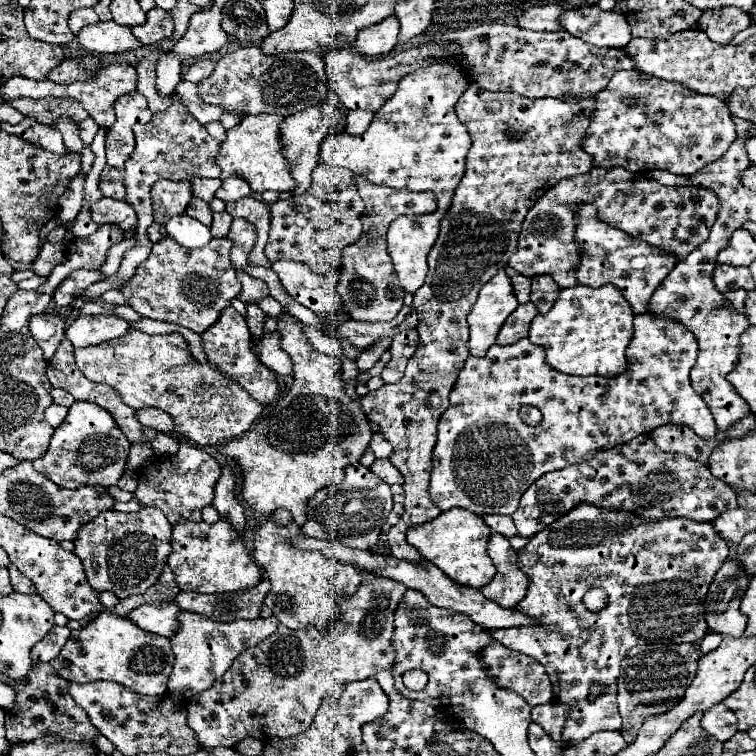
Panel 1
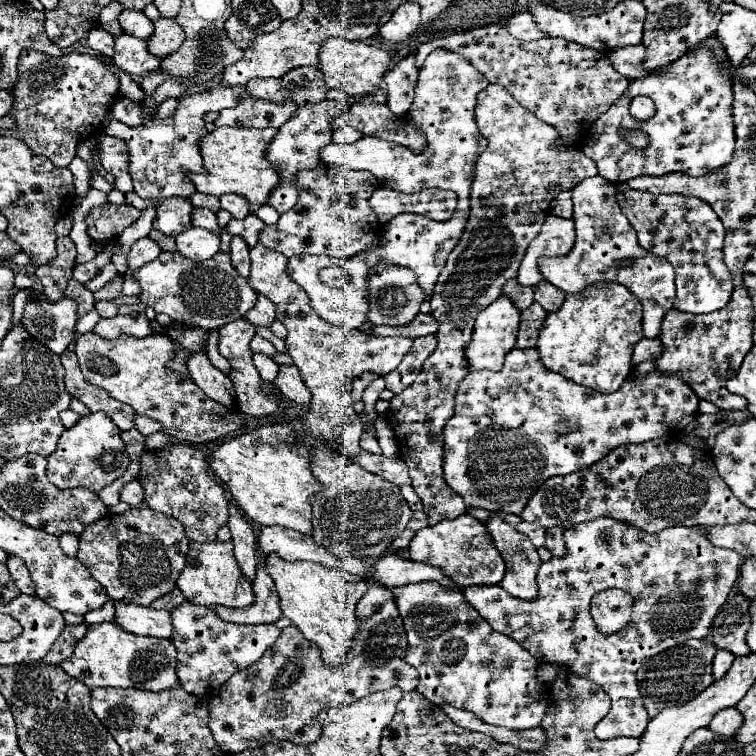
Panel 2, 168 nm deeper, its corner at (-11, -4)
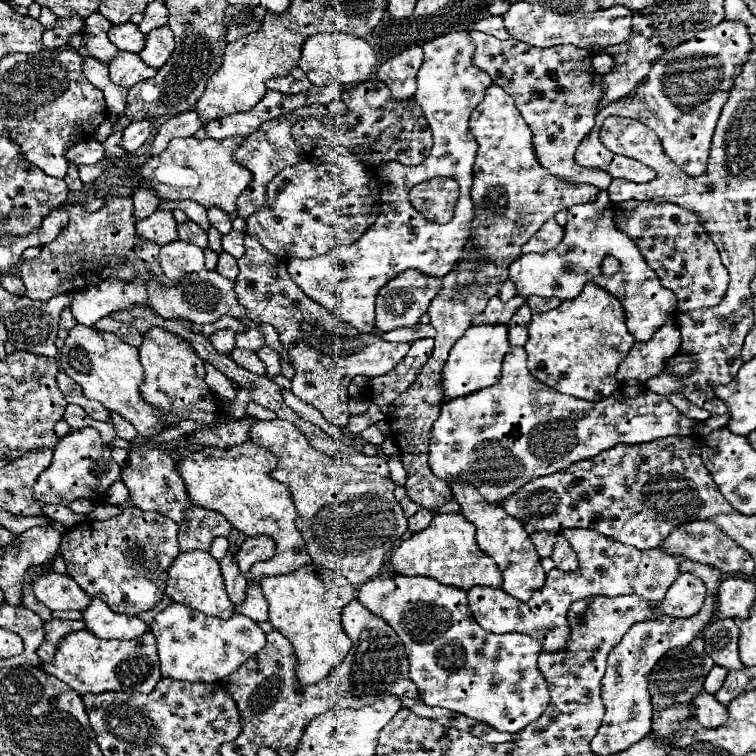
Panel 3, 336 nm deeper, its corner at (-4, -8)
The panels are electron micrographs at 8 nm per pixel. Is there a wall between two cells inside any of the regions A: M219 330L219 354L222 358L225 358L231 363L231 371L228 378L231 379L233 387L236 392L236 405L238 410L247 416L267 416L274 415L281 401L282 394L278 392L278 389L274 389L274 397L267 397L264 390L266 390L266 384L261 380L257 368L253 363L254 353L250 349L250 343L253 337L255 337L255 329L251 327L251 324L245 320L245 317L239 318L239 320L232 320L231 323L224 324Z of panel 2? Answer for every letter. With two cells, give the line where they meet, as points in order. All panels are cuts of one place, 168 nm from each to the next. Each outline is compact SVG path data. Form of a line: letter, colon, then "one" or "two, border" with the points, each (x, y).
A: one

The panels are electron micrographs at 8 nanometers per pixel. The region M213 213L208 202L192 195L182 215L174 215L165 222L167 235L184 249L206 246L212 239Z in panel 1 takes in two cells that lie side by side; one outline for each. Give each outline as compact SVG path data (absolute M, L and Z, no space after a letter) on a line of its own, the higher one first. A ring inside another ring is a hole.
M192 195L192 199L185 210L188 217L200 221L201 224L211 227L213 222L213 213L208 202L202 198Z
M186 213L174 215L165 222L167 235L184 249L200 248L206 246L212 239L211 227L201 224L200 221L188 217Z

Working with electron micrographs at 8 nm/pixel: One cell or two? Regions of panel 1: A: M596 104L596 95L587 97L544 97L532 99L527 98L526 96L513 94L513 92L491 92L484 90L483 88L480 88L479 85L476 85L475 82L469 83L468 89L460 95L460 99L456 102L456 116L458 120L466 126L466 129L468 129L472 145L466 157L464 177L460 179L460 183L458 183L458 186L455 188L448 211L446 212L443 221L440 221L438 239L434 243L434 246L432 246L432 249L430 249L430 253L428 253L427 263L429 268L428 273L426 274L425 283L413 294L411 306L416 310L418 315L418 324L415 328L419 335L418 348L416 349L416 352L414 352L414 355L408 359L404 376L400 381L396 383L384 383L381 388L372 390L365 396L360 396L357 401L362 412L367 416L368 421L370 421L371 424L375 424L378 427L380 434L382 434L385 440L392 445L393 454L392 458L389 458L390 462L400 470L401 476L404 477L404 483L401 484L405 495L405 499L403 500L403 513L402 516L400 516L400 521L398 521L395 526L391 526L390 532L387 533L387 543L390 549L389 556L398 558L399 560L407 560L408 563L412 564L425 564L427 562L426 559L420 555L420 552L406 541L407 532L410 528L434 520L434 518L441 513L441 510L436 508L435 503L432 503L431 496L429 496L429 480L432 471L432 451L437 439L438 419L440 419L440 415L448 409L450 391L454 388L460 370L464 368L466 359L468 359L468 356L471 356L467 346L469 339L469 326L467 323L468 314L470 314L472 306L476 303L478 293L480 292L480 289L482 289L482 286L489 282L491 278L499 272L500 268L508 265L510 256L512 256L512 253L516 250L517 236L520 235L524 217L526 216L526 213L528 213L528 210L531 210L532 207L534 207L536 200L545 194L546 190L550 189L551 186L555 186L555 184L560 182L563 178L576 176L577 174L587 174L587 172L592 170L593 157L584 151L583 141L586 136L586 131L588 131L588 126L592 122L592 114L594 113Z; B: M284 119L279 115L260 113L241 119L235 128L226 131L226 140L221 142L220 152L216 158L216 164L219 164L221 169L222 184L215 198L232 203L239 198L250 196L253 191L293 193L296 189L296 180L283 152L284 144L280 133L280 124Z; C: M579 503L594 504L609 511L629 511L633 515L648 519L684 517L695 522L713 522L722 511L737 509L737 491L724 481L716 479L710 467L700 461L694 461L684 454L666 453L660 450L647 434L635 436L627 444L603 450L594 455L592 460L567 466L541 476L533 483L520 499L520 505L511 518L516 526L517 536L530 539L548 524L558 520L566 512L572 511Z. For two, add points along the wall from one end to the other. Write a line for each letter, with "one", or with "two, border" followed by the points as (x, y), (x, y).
A: one
B: two, border (222, 179), (231, 174), (241, 175), (247, 181), (252, 191)
C: one

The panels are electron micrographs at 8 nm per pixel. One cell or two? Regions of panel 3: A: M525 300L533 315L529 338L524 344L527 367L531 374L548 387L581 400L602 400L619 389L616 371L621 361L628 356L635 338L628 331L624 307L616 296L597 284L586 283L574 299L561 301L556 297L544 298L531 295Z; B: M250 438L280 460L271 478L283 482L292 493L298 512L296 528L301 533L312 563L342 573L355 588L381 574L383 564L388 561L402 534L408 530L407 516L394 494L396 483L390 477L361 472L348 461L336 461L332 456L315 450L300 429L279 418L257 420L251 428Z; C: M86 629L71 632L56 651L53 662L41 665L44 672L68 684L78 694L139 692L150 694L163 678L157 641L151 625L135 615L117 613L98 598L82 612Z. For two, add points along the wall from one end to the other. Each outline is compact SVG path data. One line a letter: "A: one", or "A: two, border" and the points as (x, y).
A: two, border (561, 301), (556, 307), (533, 315)
B: one
C: two, border (86, 629), (89, 629), (99, 637), (117, 639), (131, 639), (148, 630), (150, 631)

